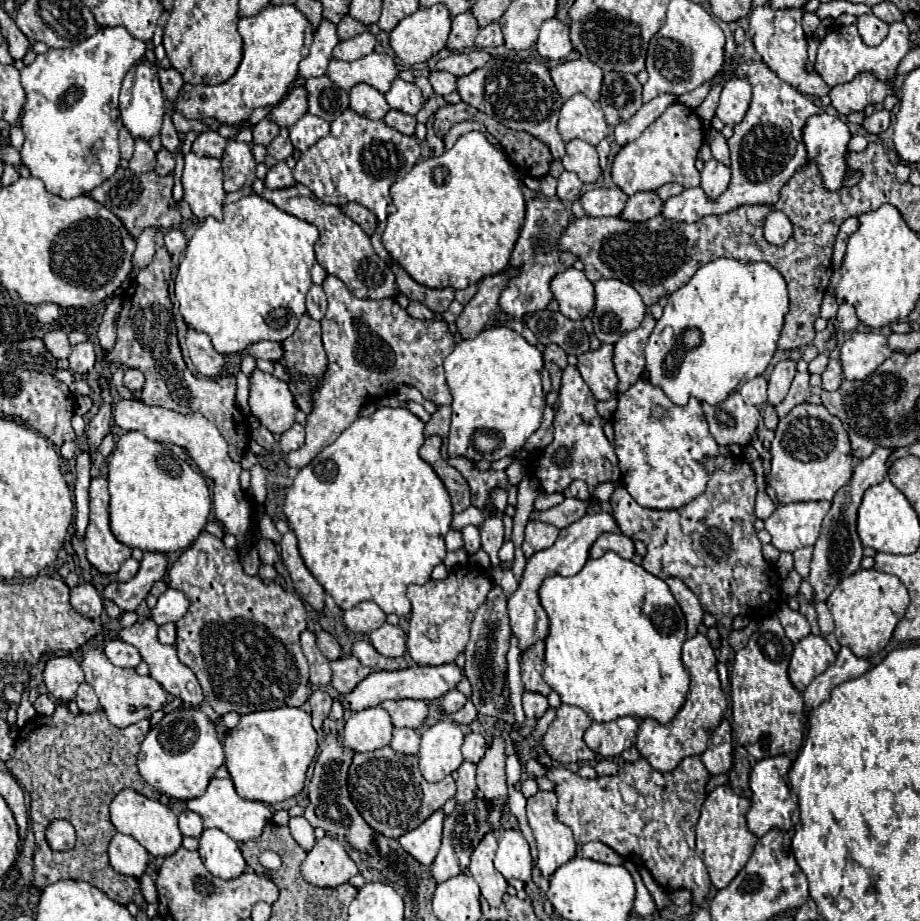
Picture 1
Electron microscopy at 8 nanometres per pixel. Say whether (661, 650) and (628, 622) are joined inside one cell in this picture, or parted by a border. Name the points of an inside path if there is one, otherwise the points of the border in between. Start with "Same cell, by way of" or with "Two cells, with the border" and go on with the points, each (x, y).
Same cell, by way of (647, 632)

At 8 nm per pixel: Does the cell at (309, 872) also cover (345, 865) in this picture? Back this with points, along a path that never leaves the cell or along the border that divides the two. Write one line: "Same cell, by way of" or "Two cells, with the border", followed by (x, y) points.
Same cell, by way of (340, 876)

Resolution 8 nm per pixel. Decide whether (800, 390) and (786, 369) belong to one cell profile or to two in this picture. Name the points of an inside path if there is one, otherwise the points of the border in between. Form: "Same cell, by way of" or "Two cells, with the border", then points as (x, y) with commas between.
Two cells, with the border (775, 407), (788, 395), (792, 380), (796, 377), (797, 372)

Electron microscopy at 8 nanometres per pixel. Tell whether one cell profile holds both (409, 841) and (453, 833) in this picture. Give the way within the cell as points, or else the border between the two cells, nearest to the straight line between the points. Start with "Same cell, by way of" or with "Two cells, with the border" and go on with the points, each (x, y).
Two cells, with the border (431, 866), (432, 862), (434, 862), (434, 860), (436, 859), (436, 856), (438, 855), (438, 852), (441, 848), (443, 823), (445, 817)

